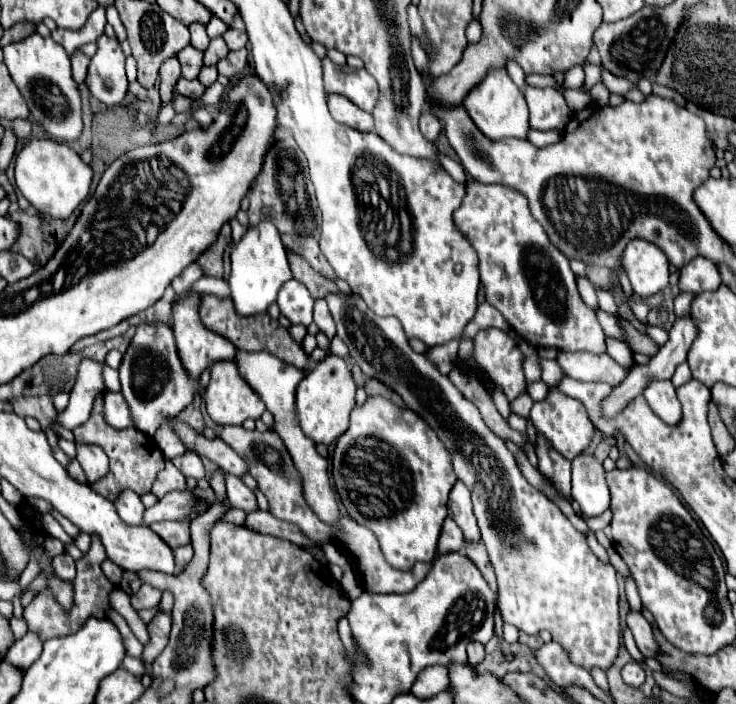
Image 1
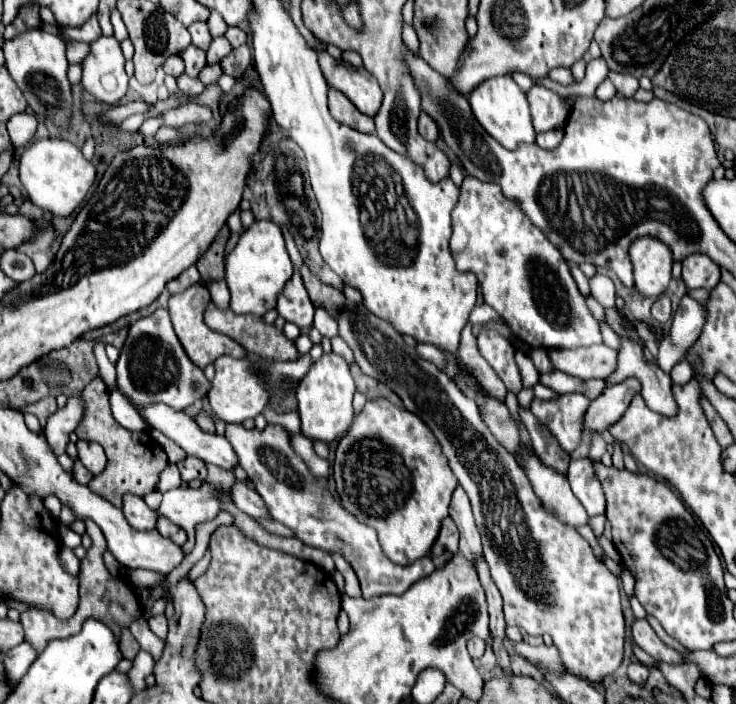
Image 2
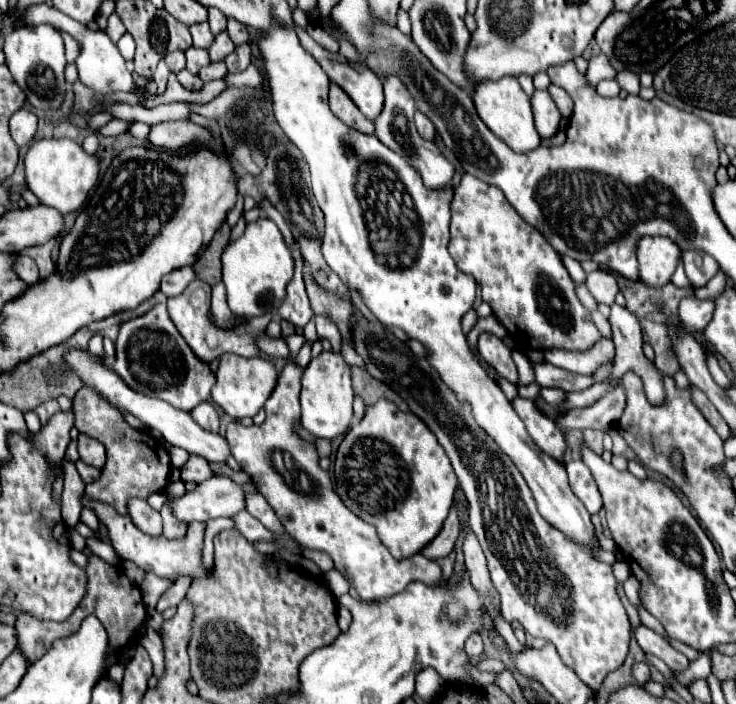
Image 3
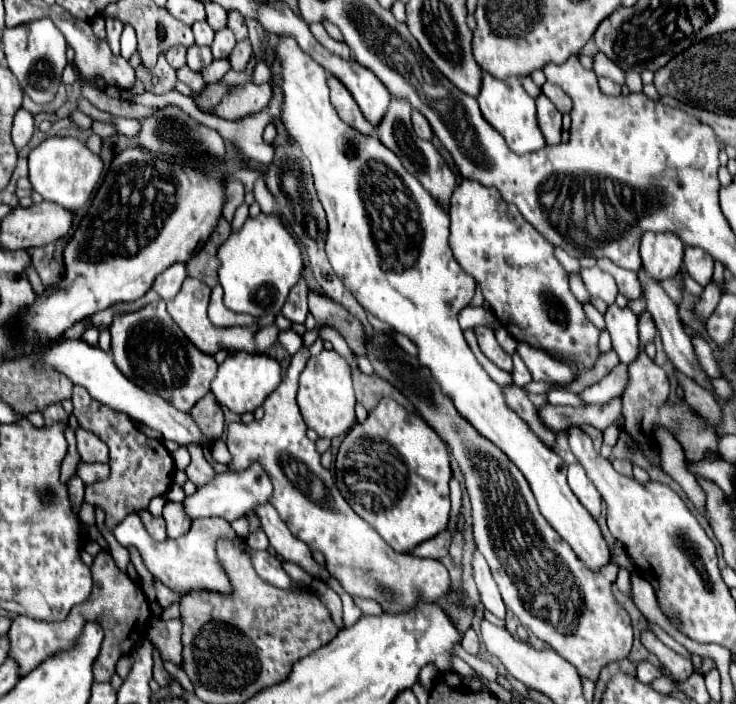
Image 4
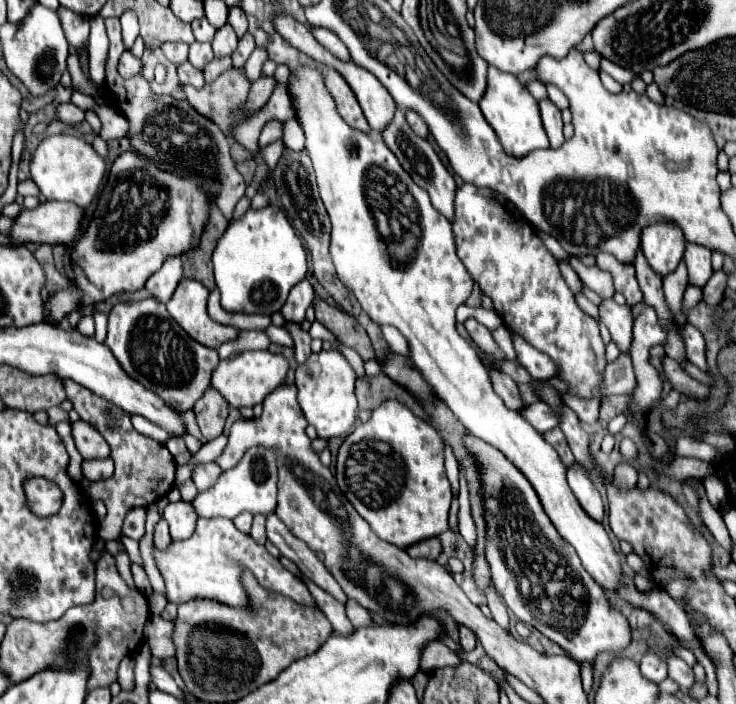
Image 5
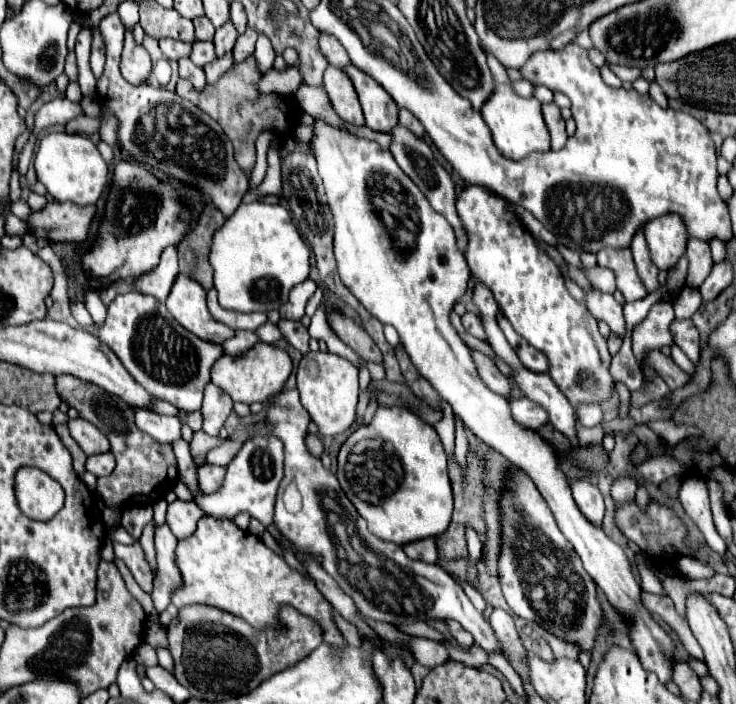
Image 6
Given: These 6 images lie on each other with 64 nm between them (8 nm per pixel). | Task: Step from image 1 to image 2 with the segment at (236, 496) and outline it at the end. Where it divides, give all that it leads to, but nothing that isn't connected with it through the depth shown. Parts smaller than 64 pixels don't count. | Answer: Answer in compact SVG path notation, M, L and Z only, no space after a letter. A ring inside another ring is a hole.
M236 482L236 484L232 486L232 496L234 496L234 504L236 504L242 512L246 512L248 516L252 516L252 518L256 518L256 520L260 520L260 518L270 518L270 516L268 516L268 508L266 508L262 496L260 496L256 490L248 488L246 484Z

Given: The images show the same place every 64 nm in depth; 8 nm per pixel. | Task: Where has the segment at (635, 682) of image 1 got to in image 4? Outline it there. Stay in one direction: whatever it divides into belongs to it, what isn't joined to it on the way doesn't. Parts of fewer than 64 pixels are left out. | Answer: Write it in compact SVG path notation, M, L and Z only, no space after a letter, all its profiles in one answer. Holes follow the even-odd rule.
M640 662L636 668L636 676L638 680L642 680L644 684L650 684L652 680L664 676L664 670L660 666L654 666L652 662Z

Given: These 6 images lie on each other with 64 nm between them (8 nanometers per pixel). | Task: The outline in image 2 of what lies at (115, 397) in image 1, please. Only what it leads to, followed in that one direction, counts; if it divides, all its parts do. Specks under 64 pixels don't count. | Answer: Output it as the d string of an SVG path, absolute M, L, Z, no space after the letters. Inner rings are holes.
M110 392L110 406L112 406L112 416L120 426L128 430L146 430L144 420L120 392Z

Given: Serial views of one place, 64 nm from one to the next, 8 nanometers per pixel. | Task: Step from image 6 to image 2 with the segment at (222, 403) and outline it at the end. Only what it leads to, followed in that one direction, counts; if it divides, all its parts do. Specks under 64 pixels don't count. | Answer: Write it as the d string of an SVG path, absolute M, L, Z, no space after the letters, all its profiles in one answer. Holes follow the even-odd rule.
M200 410L200 412L196 414L196 418L194 418L194 420L200 424L200 428L202 428L202 430L208 430L210 433L215 433L215 421L208 412Z

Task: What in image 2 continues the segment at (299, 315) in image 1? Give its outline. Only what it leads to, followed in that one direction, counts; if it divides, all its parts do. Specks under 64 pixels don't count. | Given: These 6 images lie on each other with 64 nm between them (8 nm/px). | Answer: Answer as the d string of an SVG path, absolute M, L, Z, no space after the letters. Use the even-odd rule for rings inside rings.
M282 226L282 234L284 234L284 240L286 240L286 250L292 258L292 264L294 264L294 276L286 282L284 290L280 292L278 296L278 314L286 320L286 322L292 322L296 324L298 328L308 328L312 324L312 316L314 316L314 306L308 298L308 292L302 284L302 276L300 276L300 266L302 266L302 256L294 244L294 238L290 236L288 228Z

